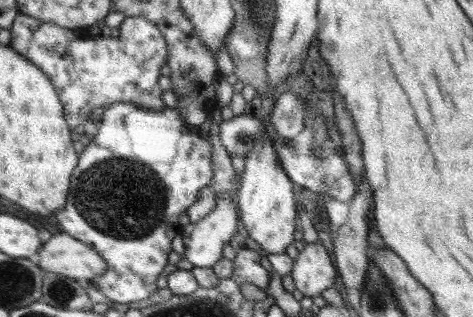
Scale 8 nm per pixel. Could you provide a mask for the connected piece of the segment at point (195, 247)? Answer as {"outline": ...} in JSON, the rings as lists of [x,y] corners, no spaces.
{"outline":[[[227,192],[216,195],[215,209],[203,219],[190,225],[183,223],[180,230],[185,245],[184,257],[194,266],[212,267],[223,256],[223,247],[238,232],[235,200]]]}

